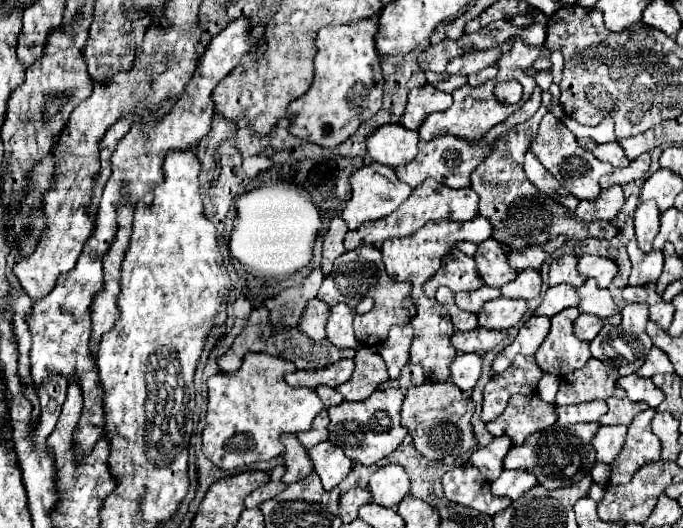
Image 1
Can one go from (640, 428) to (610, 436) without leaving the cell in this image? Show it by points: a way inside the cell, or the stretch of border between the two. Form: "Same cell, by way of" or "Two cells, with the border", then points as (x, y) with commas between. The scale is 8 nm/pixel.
Two cells, with the border (597, 462), (610, 464), (618, 458), (619, 452), (622, 450), (623, 444), (626, 442), (627, 428)

